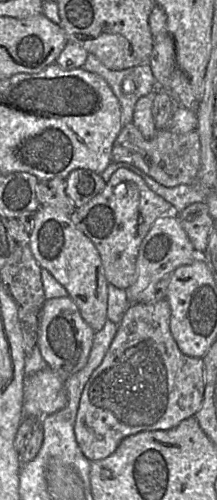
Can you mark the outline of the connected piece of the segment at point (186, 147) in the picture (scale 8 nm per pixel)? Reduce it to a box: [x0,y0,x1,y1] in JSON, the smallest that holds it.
[111,123,201,187]

